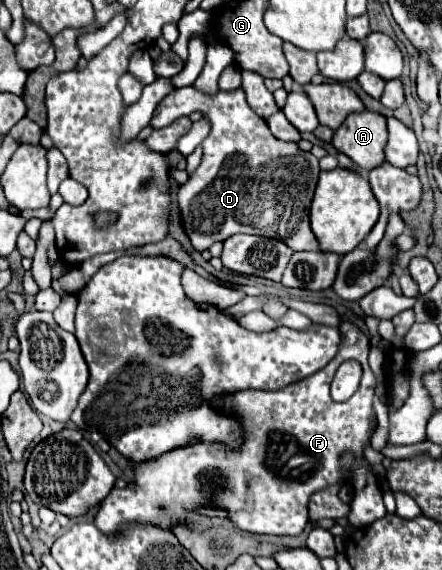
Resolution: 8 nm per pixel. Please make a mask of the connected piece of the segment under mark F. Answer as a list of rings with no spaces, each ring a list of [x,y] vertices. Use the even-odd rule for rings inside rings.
[[[348,322],[340,324],[342,339],[338,356],[320,372],[296,382],[288,384],[280,390],[254,390],[254,392],[238,392],[234,396],[222,397],[214,400],[216,408],[224,414],[238,418],[242,426],[243,443],[240,450],[224,450],[222,444],[204,444],[196,442],[188,448],[180,448],[176,452],[168,452],[168,456],[160,456],[150,464],[134,464],[136,482],[128,488],[120,490],[114,488],[106,500],[100,504],[100,512],[94,524],[104,534],[116,534],[128,524],[156,524],[172,530],[172,524],[184,524],[186,512],[198,512],[200,506],[212,504],[214,508],[224,508],[230,514],[230,520],[248,532],[254,534],[276,534],[276,536],[298,536],[308,522],[308,498],[340,480],[340,454],[354,452],[356,460],[352,464],[350,474],[354,476],[354,499],[350,503],[348,520],[355,520],[355,524],[369,526],[378,518],[386,514],[386,506],[382,500],[381,481],[372,474],[372,466],[362,460],[362,448],[370,440],[370,412],[372,412],[372,398],[376,390],[374,374],[368,366],[368,338]],[[342,360],[356,360],[362,366],[362,380],[356,394],[346,402],[334,402],[330,398],[330,382],[334,372]]]

